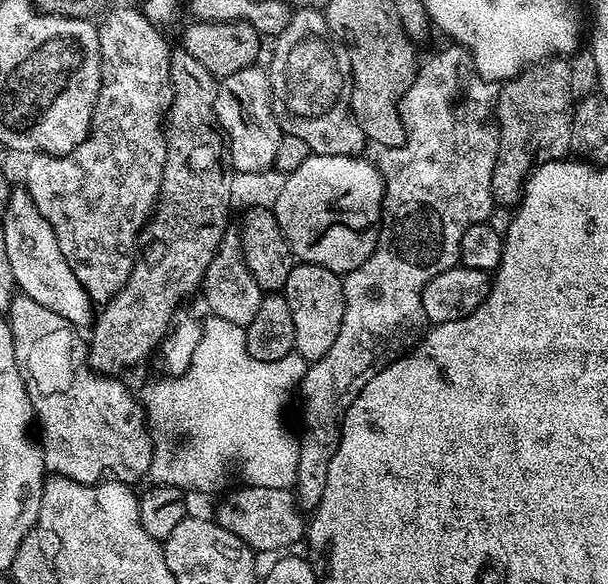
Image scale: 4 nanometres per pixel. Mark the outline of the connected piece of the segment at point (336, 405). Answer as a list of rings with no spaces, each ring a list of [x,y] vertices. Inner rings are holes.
[[[449,43],[445,49],[425,58],[418,64],[415,79],[410,87],[404,92],[403,99],[400,100],[400,121],[403,123],[405,131],[405,141],[397,147],[382,148],[380,157],[377,158],[377,166],[384,179],[384,203],[381,205],[381,230],[377,236],[375,243],[375,251],[371,251],[371,255],[359,267],[355,267],[355,271],[344,274],[343,284],[345,286],[345,310],[343,311],[343,327],[339,327],[339,336],[335,338],[335,343],[331,343],[331,348],[327,350],[327,355],[323,355],[323,359],[312,362],[306,368],[305,374],[301,376],[299,386],[299,397],[301,393],[301,433],[299,429],[299,467],[297,468],[297,481],[295,484],[295,501],[300,505],[302,510],[312,511],[317,508],[317,504],[323,499],[323,487],[327,483],[327,467],[331,467],[331,455],[335,455],[335,447],[339,447],[339,435],[341,434],[341,418],[344,417],[347,407],[351,407],[351,403],[355,399],[355,395],[359,395],[359,391],[363,391],[363,387],[367,387],[367,383],[379,371],[383,371],[383,367],[387,367],[402,353],[413,348],[418,341],[421,340],[427,329],[425,312],[423,311],[423,287],[427,287],[427,283],[431,279],[435,279],[435,275],[439,275],[443,271],[452,269],[454,265],[460,262],[459,242],[463,240],[463,231],[467,231],[467,227],[479,225],[490,220],[489,217],[495,210],[495,202],[493,200],[493,188],[491,187],[491,175],[494,174],[495,163],[498,159],[499,149],[499,128],[496,120],[496,96],[489,93],[485,97],[483,94],[473,91],[471,92],[457,107],[449,109],[449,91],[444,85],[453,84],[461,73],[464,65],[470,62],[469,53],[461,45]]]

